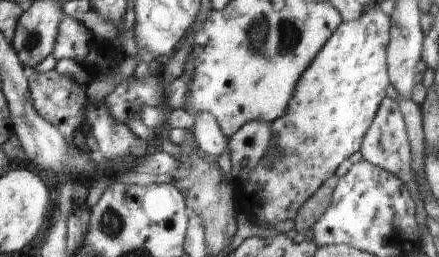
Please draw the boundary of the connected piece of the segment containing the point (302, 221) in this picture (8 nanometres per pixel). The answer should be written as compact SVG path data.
M336 175L332 179L324 180L320 188L298 209L294 220L298 232L313 228L313 224L326 212L331 205L336 180Z

